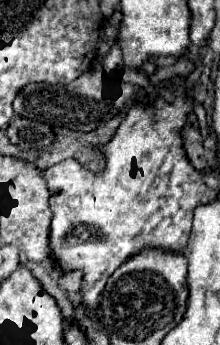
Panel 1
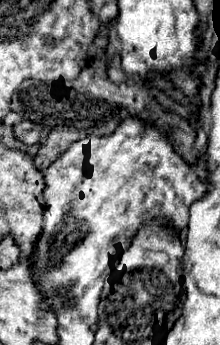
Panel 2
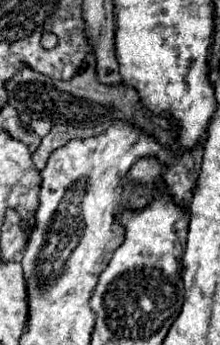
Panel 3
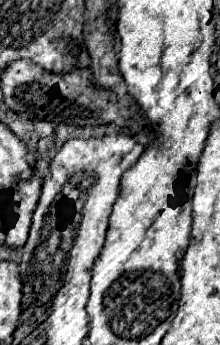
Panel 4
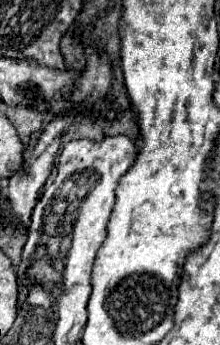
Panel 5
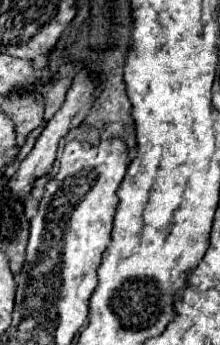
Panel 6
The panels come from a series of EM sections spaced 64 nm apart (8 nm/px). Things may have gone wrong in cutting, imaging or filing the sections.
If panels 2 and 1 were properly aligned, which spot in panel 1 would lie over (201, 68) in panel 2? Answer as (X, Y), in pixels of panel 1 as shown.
(202, 66)

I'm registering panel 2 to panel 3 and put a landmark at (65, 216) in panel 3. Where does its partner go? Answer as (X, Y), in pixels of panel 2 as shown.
(64, 214)

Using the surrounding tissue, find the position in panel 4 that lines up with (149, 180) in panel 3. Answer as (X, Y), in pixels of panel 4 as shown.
(151, 181)

